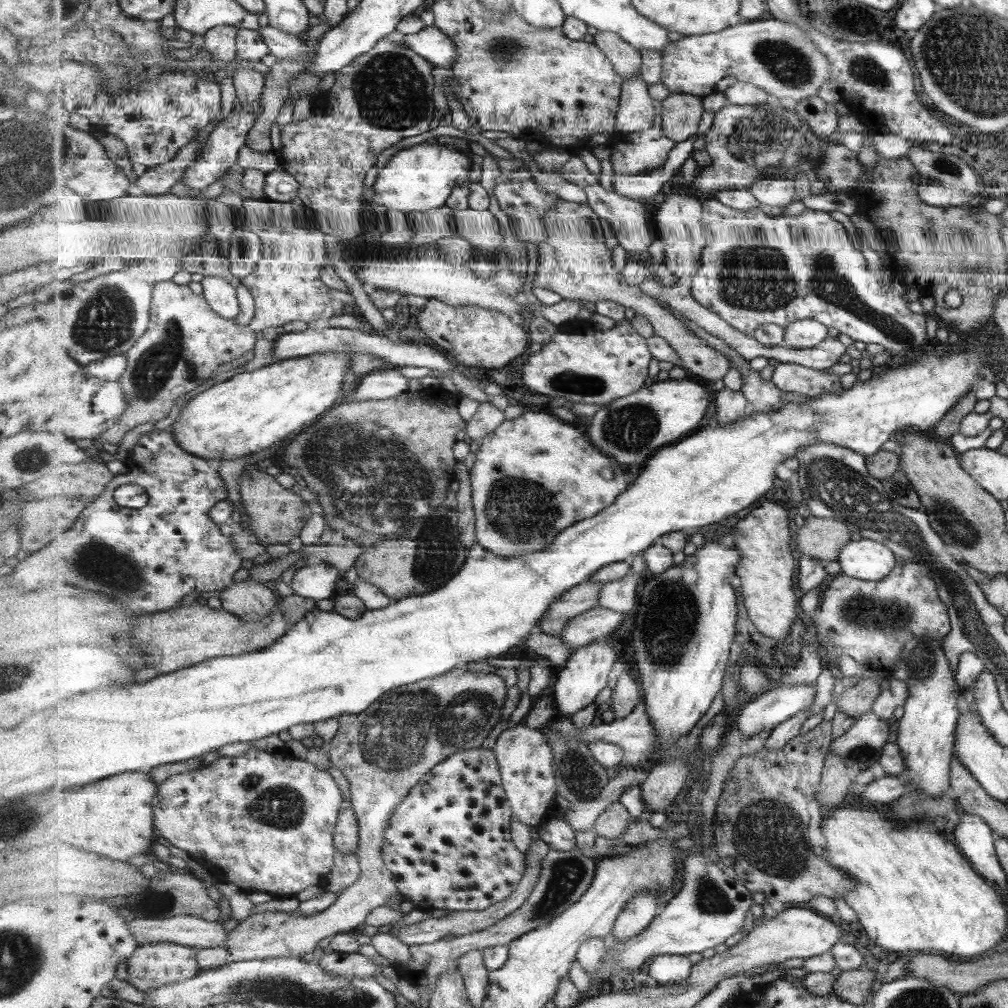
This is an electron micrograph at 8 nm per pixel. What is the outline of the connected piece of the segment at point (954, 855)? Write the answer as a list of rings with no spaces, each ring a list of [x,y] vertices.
[[[849,804],[845,808],[826,814],[825,823],[821,824],[823,825],[823,832],[825,832],[825,840],[829,841],[829,862],[832,862],[833,866],[839,867],[842,871],[848,872],[856,880],[856,886],[850,888],[843,898],[857,913],[857,921],[859,921],[872,943],[887,951],[902,952],[902,955],[933,950],[935,954],[940,952],[943,955],[957,956],[957,958],[977,959],[981,954],[989,952],[1003,938],[1003,932],[1007,928],[1005,904],[1001,902],[997,892],[983,882],[983,877],[976,873],[975,868],[969,868],[968,859],[957,852],[957,848],[951,844],[951,841],[947,842],[943,836],[939,836],[931,828],[933,824],[909,824],[909,826],[905,826],[903,823],[891,821],[885,812],[881,812],[881,807],[878,807],[877,811],[877,806],[874,809],[873,807],[862,808],[862,806],[856,806],[856,804]]]

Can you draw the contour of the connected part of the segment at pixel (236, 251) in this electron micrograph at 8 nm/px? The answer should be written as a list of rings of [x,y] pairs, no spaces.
[[[245,228],[235,230],[230,251],[233,276],[245,281],[256,272],[263,256],[263,242],[255,232]]]

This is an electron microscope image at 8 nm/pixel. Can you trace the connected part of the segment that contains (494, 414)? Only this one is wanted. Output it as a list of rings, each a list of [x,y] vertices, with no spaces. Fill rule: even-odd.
[[[486,401],[479,405],[464,431],[473,441],[480,442],[488,434],[495,432],[506,419],[505,410],[499,410]]]

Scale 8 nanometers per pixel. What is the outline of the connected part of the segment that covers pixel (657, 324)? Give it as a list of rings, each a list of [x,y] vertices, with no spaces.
[[[559,200],[555,210],[545,212],[543,218],[549,236],[539,244],[534,257],[537,265],[534,287],[542,287],[559,294],[563,299],[587,300],[589,302],[614,301],[624,308],[632,308],[653,326],[653,333],[665,339],[681,358],[684,368],[707,380],[721,380],[732,368],[727,357],[715,352],[701,338],[697,338],[681,320],[675,318],[655,297],[649,296],[640,286],[625,282],[623,274],[615,268],[613,252],[607,246],[601,218],[586,204]]]

